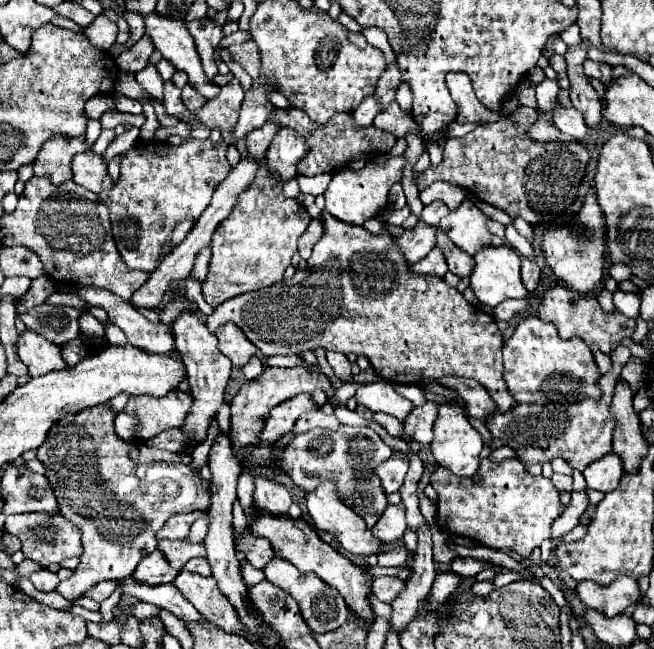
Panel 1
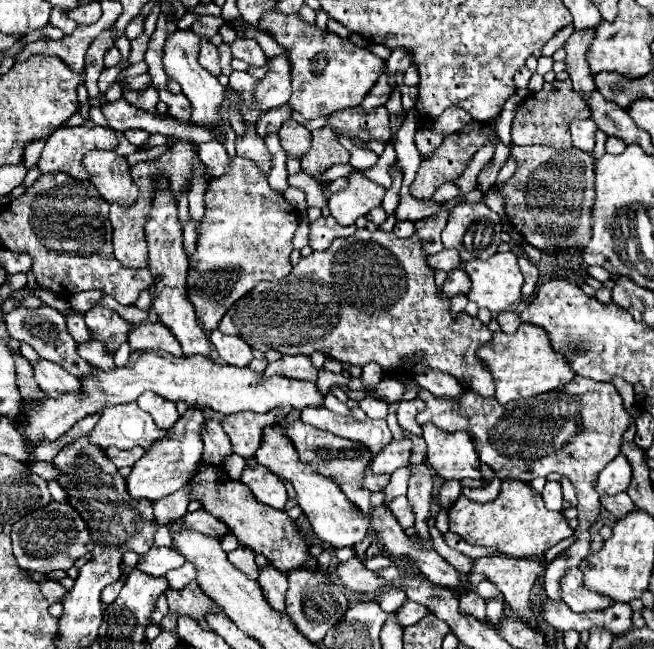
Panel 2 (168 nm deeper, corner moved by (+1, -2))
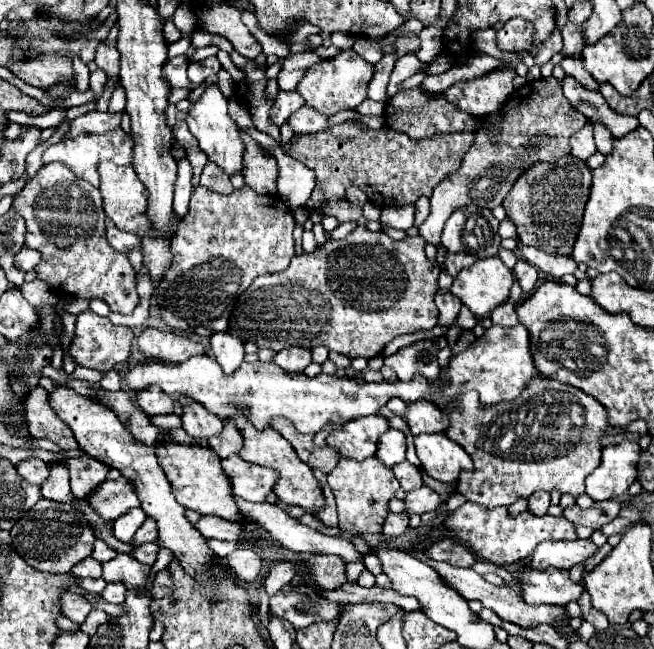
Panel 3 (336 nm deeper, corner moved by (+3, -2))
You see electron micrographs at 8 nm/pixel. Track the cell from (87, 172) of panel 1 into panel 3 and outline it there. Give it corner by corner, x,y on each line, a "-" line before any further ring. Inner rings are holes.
104,160
104,162
100,162
98,172
100,172
100,194
102,194
104,212
118,226
118,230
132,232
132,234
136,234
140,238
150,236
150,234
158,236
158,232
154,232
150,228
148,216
146,216
146,208
148,208
146,186
138,180
134,168
132,166
116,166
114,162

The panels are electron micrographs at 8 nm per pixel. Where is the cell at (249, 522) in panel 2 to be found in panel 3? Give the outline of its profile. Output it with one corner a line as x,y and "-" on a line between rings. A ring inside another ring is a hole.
162,440
156,448
158,464
166,472
166,478
174,486
174,496
176,500
190,510
196,510
198,514
210,514
210,516
220,516
224,520
240,520
248,526
254,526
254,522
246,522
240,518
230,480
222,472
220,466
220,456
212,452
212,448
202,448
202,446
184,446
184,444
174,444
174,440

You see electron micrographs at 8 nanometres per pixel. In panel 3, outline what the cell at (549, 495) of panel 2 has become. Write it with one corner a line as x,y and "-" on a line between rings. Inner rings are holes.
534,492
532,496
528,496
528,508
530,512
534,512
534,516
542,516
546,514
550,506
550,494
548,492

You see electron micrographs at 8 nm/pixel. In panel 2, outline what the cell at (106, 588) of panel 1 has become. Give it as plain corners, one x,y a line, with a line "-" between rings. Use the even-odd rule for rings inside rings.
118,580
116,584
112,584
112,586
104,588
104,592
102,592
102,602
104,602
104,604
110,604
110,602
114,602
122,586
124,586
124,580

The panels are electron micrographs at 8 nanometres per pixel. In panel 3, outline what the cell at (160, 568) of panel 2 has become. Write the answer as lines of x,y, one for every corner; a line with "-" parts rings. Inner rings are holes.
118,554
114,560
104,564
104,574
102,578
106,582
122,582
128,590
138,590
144,588
150,576
150,566
140,564
134,556
130,554

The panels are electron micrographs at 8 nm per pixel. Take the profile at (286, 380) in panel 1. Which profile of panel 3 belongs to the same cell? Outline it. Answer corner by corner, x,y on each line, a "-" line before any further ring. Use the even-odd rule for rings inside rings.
286,348
276,352
274,364
278,364
280,368
284,368
286,372
302,372
312,360
310,360
310,350
304,348

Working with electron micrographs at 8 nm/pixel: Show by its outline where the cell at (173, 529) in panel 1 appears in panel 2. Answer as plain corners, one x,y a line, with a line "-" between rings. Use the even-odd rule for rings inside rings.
204,508
196,510
196,512
186,512
182,518
180,528
188,528
206,536
224,536
228,534
228,526
224,522
220,522
218,518
214,518
212,514
208,514

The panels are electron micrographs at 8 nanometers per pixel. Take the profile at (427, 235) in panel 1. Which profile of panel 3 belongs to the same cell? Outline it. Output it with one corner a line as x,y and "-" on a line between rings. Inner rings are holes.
550,76
548,80
540,78
532,84
524,84
520,88
520,98
518,94
510,96
506,108
502,108
500,114
502,120
498,124
476,132
474,144
470,146
466,156
462,156
458,172
452,172
434,188
434,194
430,198
430,216
418,228
420,236
426,242
440,242
444,220
448,220
454,208
478,204
494,210
496,206
500,206
522,170
530,168
536,162
556,162
560,156
570,154
570,136
586,124
586,116
582,116
572,108
572,104
568,104
566,96
562,94
560,80
556,80
554,76

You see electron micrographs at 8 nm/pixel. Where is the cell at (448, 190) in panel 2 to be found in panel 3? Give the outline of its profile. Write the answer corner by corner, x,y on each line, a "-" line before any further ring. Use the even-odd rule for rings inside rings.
420,198
418,202
416,202
416,220
414,220
414,226
416,228
420,228
420,224
426,220
426,216
428,216
428,198

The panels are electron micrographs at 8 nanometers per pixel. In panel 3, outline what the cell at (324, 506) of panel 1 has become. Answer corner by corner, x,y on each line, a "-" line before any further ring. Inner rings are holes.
238,412
238,416
230,416
226,418
228,422
232,422
238,430
242,430
242,450
238,452
238,456
246,462
252,464
260,464
260,466
268,466
278,470
278,482
274,484
274,494
286,502
286,504
298,504
302,506
306,512
320,512
324,506
324,496
318,490
318,480
312,476
312,470
308,464
304,464
302,460
298,460
294,448
290,444
286,444
286,440
272,428
254,428
254,424
250,424
250,420
246,420
246,416
242,416
242,412

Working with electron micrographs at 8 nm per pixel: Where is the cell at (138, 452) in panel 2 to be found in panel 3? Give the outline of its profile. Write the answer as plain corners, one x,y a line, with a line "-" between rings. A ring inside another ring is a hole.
82,454
80,458
70,458
60,462
70,470
70,486
76,498
86,498
98,484
104,482
106,472
110,470
106,464

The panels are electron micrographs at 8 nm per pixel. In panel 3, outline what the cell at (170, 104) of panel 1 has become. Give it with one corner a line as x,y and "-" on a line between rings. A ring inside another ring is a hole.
88,112
78,116
70,122
70,128
66,132
66,138
76,138
82,134
104,134
108,130
114,130
120,126
122,114
108,114
108,112

